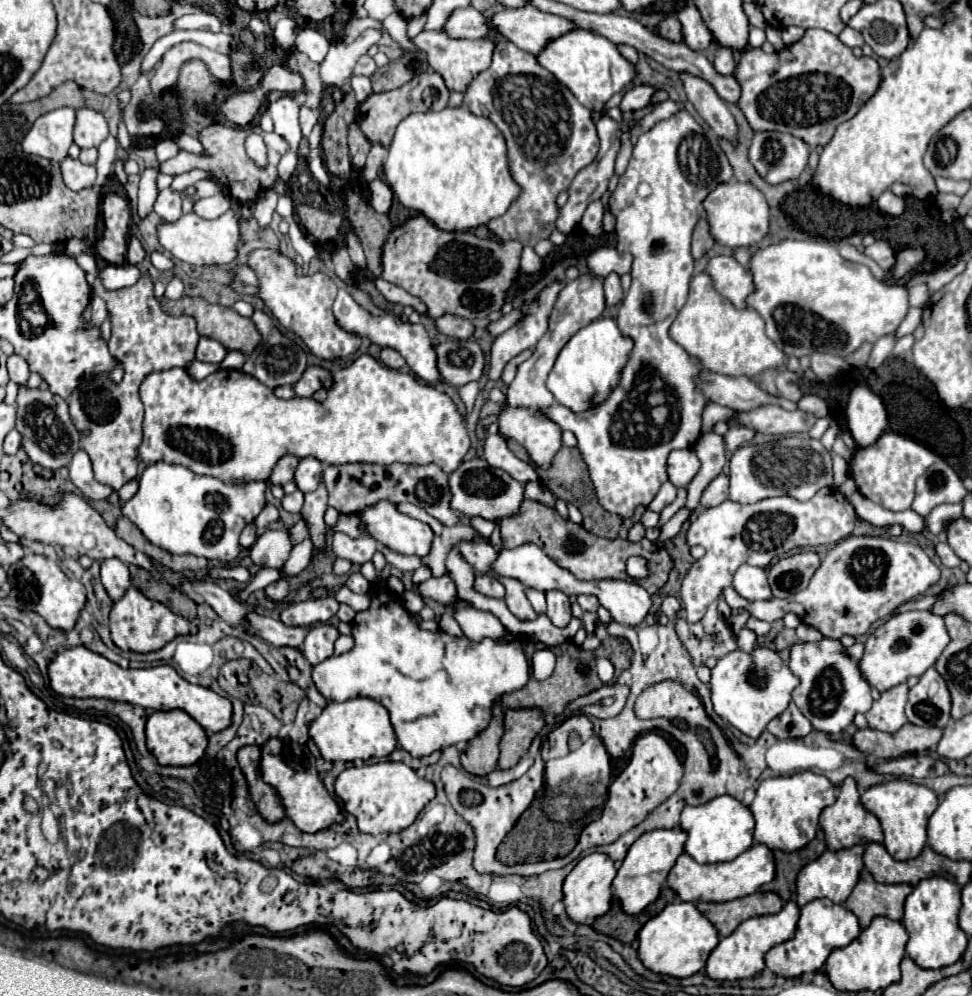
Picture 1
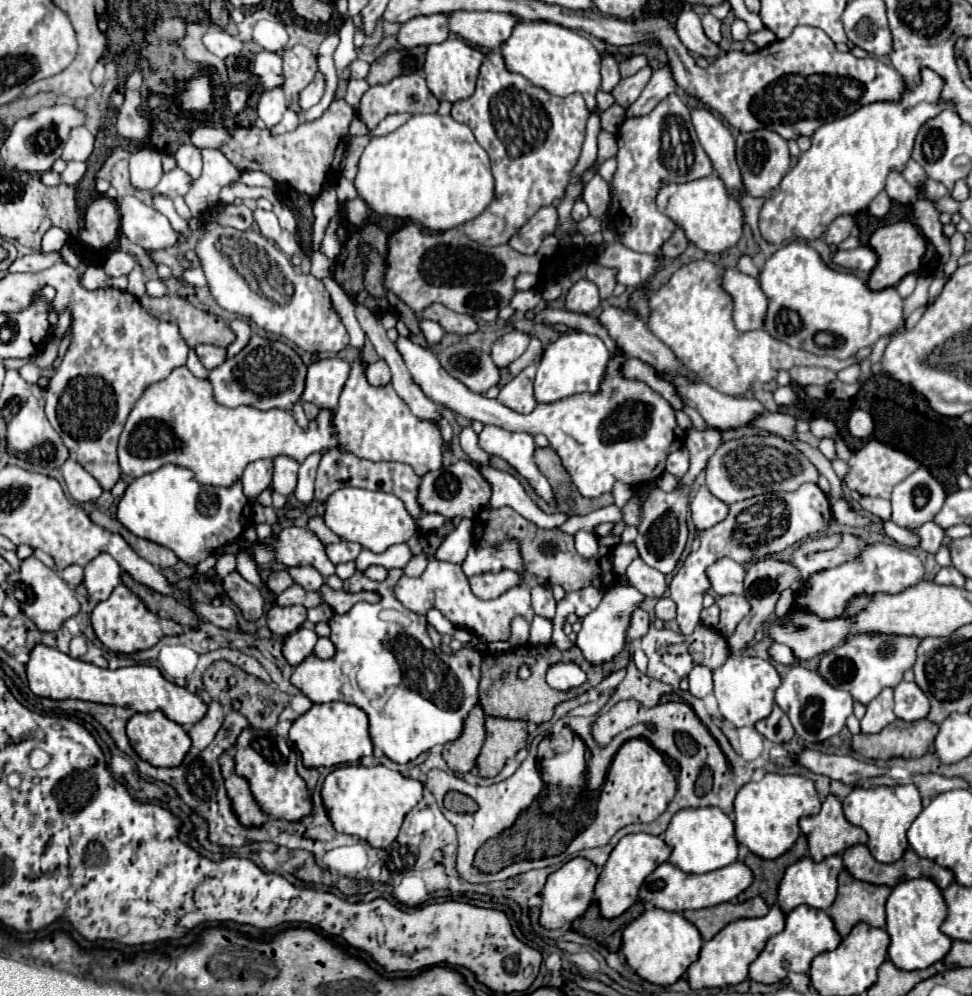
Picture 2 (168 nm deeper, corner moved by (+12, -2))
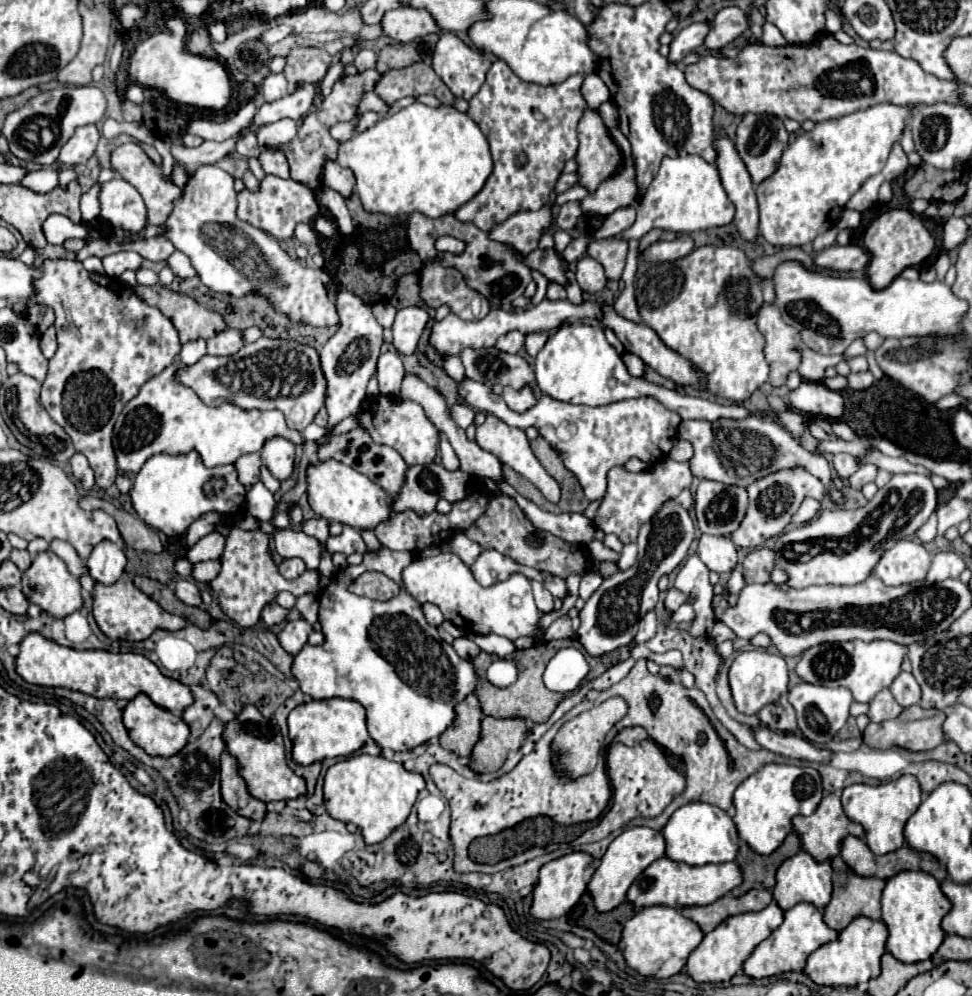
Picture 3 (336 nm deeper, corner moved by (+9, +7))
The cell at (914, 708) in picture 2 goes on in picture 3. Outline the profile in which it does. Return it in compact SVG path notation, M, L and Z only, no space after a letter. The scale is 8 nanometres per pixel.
M901 672L901 674L893 680L893 684L889 686L889 690L891 690L891 694L895 696L895 700L897 700L903 708L913 706L913 704L919 702L921 690L919 690L919 684L915 682L913 674L909 674L909 672Z

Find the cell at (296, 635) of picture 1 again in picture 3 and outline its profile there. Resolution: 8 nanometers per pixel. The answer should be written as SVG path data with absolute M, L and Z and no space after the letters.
M177 580L175 582L175 596L189 604L189 606L201 606L201 598L199 598L199 588L195 586L193 580Z

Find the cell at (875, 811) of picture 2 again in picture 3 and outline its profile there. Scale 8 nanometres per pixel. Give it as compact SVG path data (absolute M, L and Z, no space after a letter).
M901 776L893 782L883 782L877 786L853 784L843 790L841 804L847 818L853 822L859 822L865 828L865 842L869 850L873 854L889 854L899 850L899 846L905 844L903 828L909 816L921 804L921 790L919 790L919 782L915 782L915 778L911 776Z

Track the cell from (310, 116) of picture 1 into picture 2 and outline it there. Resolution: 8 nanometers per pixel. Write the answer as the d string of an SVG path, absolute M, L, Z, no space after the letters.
M288 109L288 111L284 113L282 121L272 129L272 133L286 133L286 131L294 131L298 125L300 125L298 115L296 115L294 111L290 111L290 109Z

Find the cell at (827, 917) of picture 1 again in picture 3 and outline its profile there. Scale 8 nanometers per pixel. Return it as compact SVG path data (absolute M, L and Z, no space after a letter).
M801 902L785 912L783 924L779 928L775 928L771 932L771 936L767 940L763 940L753 950L753 954L743 962L743 972L749 978L769 978L769 976L783 974L783 972L799 972L805 968L807 956L811 952L815 952L819 946L823 946L827 942L833 942L837 936L839 934L823 922L821 910L815 910L815 906Z

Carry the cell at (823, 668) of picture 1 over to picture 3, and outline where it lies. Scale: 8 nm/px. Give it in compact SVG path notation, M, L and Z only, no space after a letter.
M795 684L789 690L789 702L795 706L797 712L797 726L803 732L803 736L821 746L833 740L833 736L845 726L847 718L849 718L849 706L853 702L851 692L843 690L843 688L827 688L827 686L811 686L811 684Z

